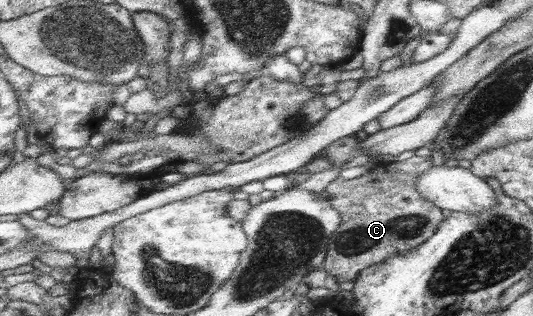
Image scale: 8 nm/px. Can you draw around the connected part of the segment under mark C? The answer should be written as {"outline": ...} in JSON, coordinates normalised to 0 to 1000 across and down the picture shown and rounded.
{"outline":[[[780,491],[762,509],[724,516],[655,573],[634,560],[612,592],[619,646],[638,668],[644,712],[617,763],[617,797],[604,851],[630,877],[634,899],[664,896],[696,839],[720,832],[732,810],[803,763],[837,696],[829,661],[801,636],[780,598],[784,557],[811,532],[807,494]]]}

